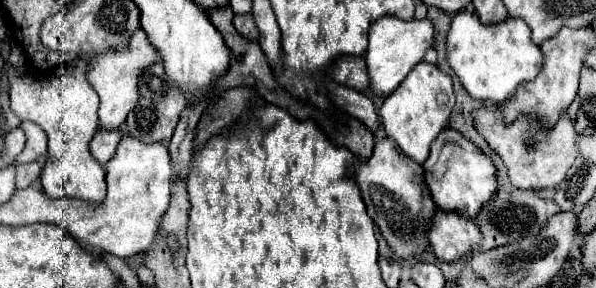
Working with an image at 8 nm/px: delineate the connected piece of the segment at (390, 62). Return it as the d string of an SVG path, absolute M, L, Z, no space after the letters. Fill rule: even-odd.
M382 17L370 27L368 35L368 55L366 55L366 65L368 65L368 91L376 97L388 97L412 71L416 63L422 61L426 49L432 47L434 39L434 27L428 19L422 21L402 21L394 17Z

